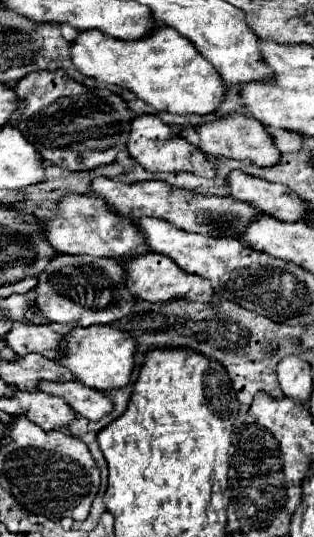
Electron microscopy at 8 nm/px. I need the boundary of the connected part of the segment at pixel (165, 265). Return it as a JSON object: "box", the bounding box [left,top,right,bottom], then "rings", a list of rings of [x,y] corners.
{"box":[125,253,213,303],"rings":[[[147,253],[139,255],[135,259],[125,259],[125,277],[127,277],[127,289],[139,299],[151,301],[151,303],[167,303],[173,299],[187,299],[187,301],[213,301],[213,287],[207,279],[199,275],[185,273],[173,259],[161,253]]]}

